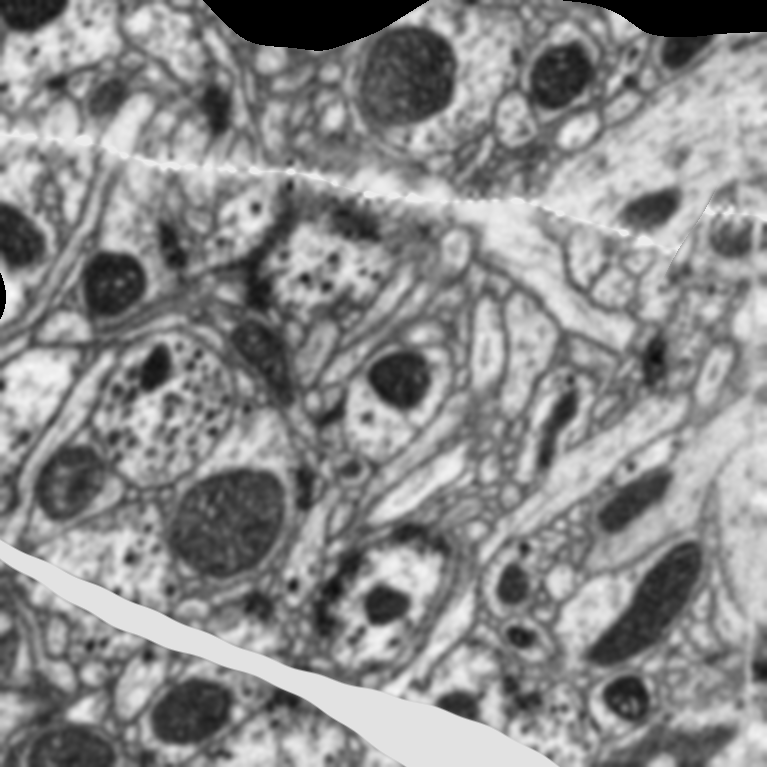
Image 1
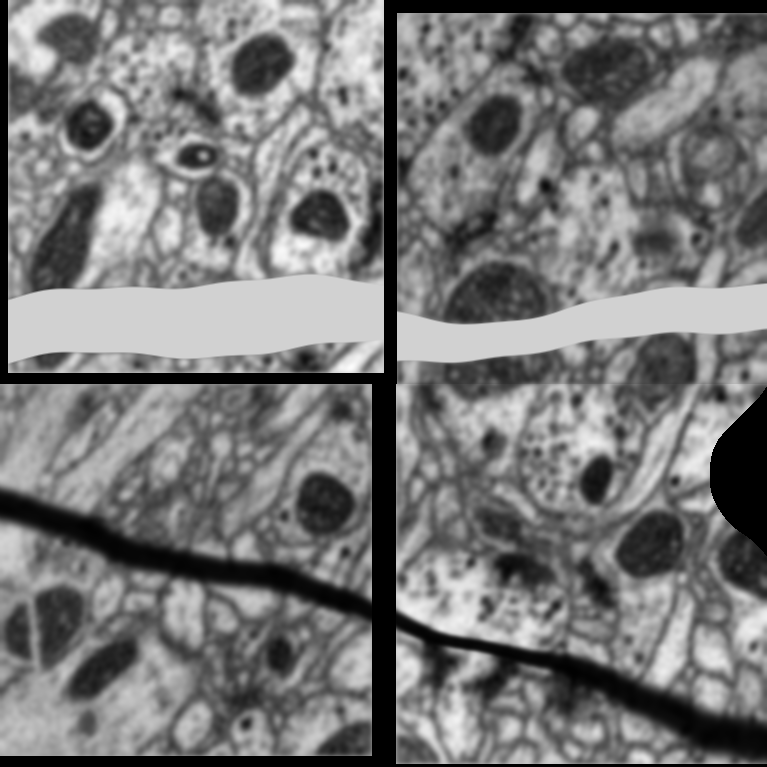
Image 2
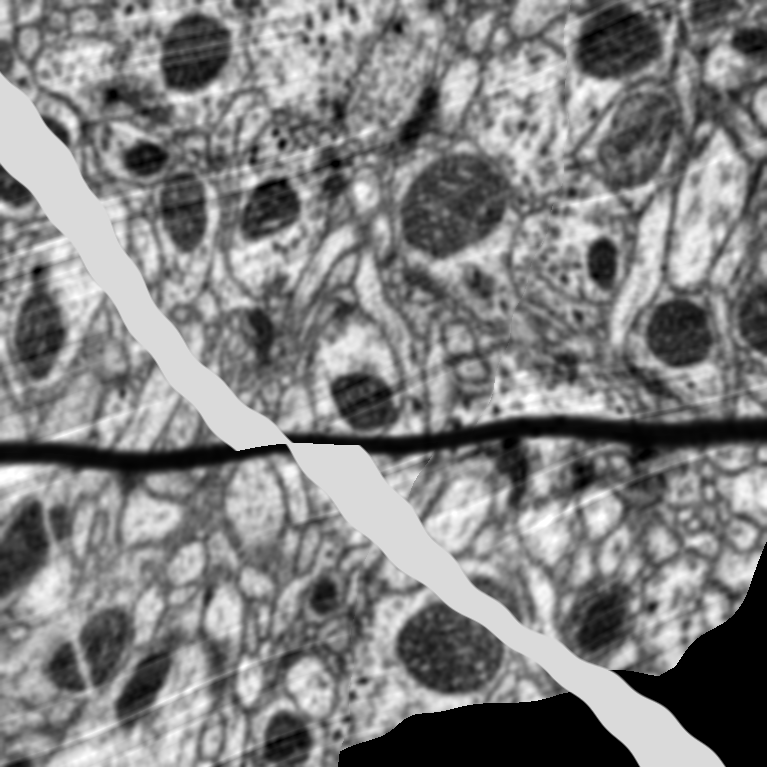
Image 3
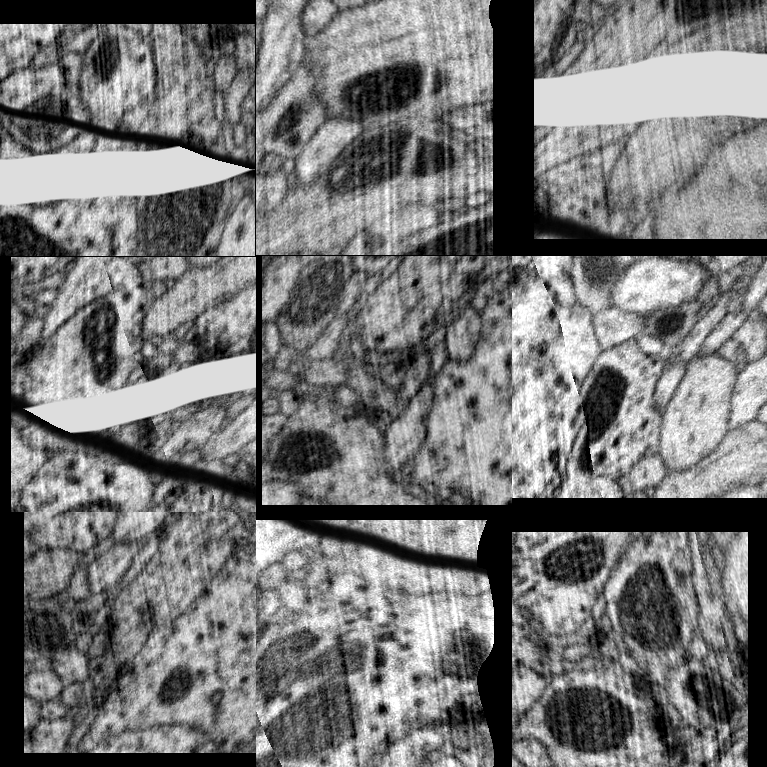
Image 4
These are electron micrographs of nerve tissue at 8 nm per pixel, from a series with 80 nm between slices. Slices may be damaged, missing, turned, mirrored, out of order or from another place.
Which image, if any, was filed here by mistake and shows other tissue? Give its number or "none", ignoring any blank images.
none

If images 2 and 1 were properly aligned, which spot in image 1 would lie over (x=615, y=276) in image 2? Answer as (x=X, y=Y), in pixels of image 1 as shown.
(x=104, y=538)

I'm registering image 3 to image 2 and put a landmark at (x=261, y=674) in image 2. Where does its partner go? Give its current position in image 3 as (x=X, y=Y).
(x=306, y=624)

